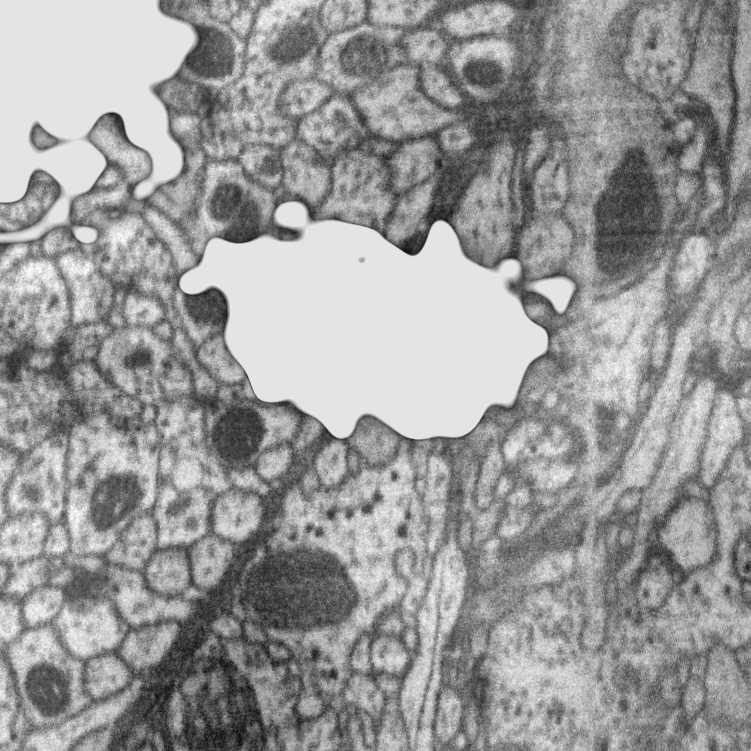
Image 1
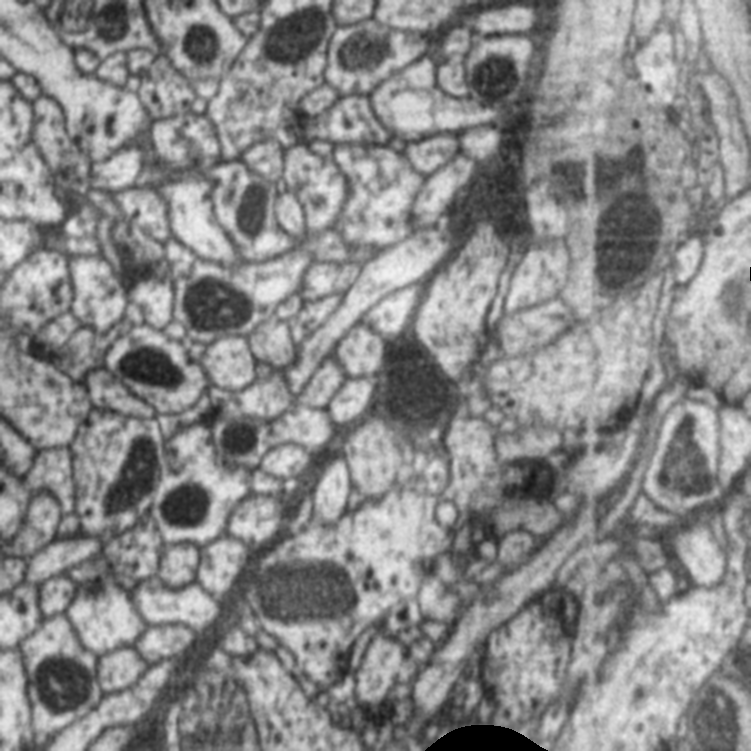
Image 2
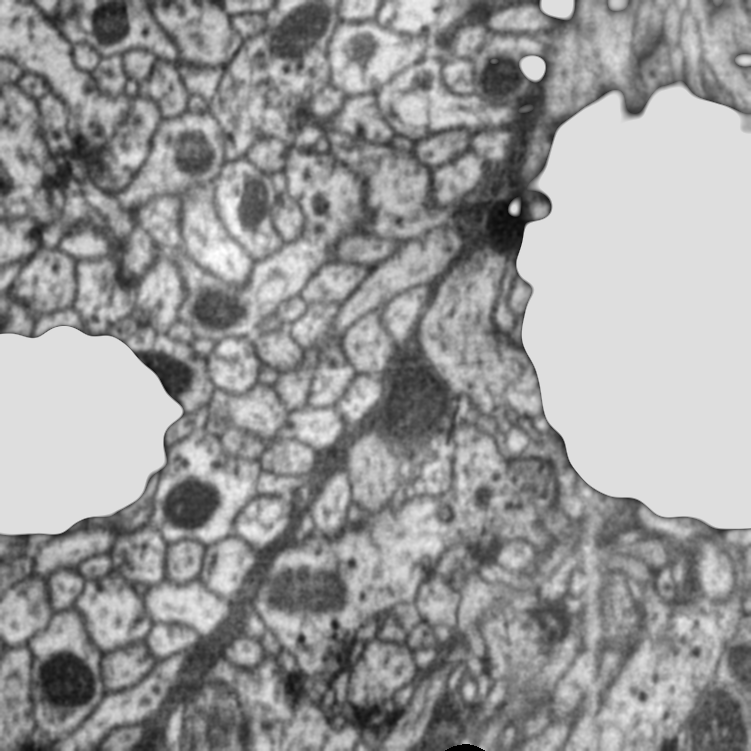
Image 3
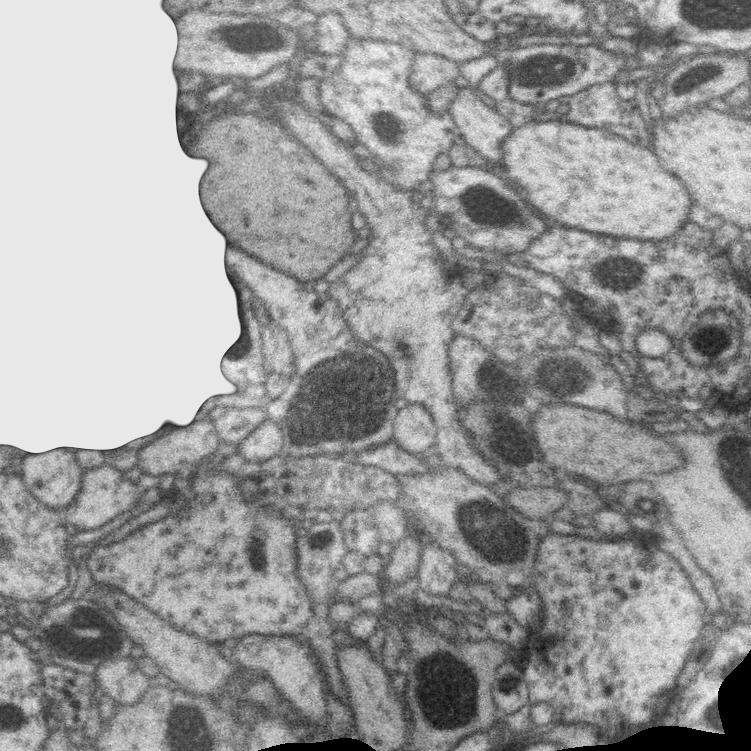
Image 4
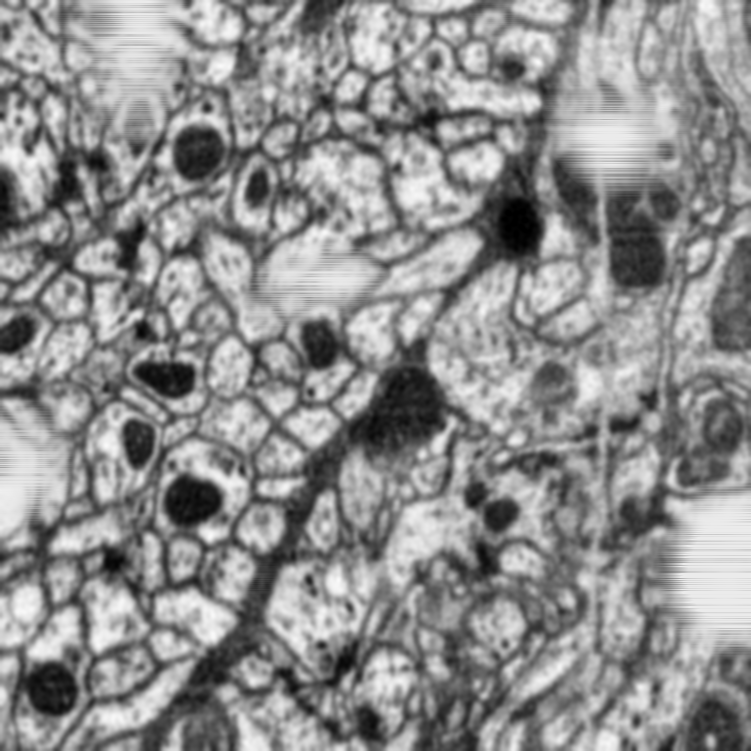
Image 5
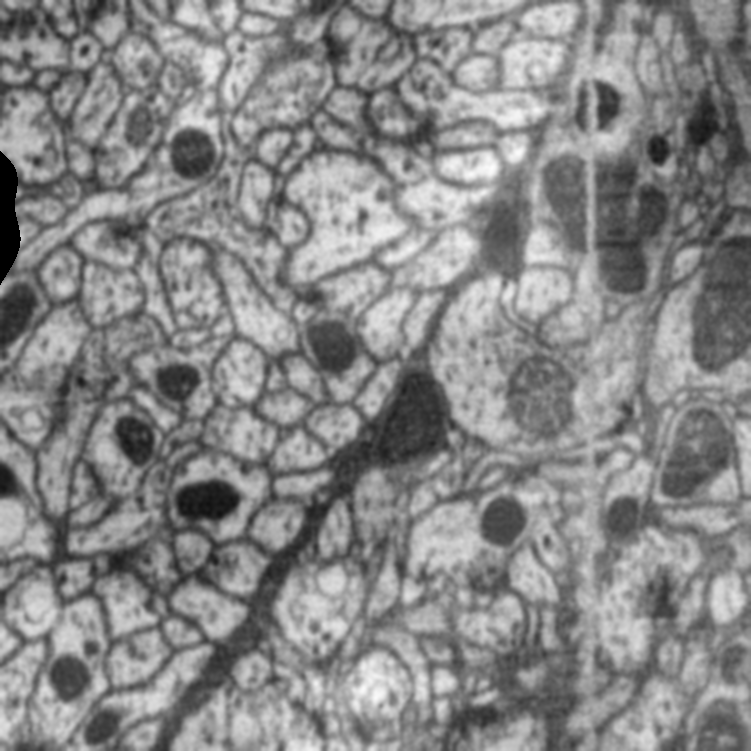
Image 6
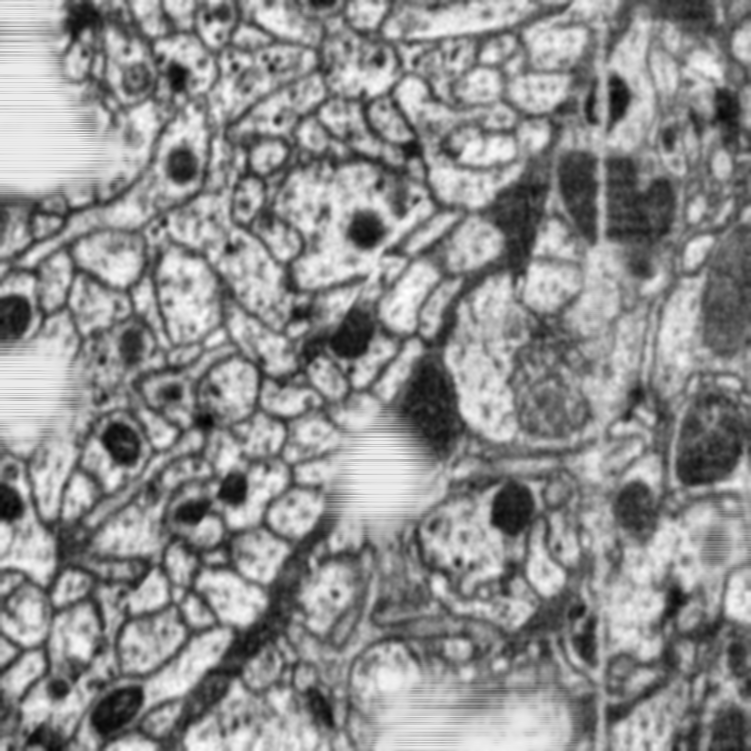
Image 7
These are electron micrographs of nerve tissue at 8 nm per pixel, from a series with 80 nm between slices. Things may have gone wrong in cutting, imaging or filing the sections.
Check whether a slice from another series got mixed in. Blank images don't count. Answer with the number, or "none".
4

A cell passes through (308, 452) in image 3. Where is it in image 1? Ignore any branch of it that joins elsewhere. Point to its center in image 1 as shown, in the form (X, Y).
(273, 466)

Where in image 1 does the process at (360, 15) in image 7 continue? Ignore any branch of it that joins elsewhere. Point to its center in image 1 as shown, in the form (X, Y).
(347, 7)

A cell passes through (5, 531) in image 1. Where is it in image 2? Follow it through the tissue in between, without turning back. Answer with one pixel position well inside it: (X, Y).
(43, 520)

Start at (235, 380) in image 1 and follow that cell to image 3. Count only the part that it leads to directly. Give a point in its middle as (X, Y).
(233, 366)

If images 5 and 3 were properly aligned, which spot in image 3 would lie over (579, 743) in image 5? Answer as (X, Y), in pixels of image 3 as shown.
(581, 744)

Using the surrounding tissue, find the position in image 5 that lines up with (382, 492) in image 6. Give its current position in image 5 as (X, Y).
(369, 494)

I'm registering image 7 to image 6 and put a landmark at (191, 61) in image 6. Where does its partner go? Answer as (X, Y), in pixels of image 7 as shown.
(181, 75)

